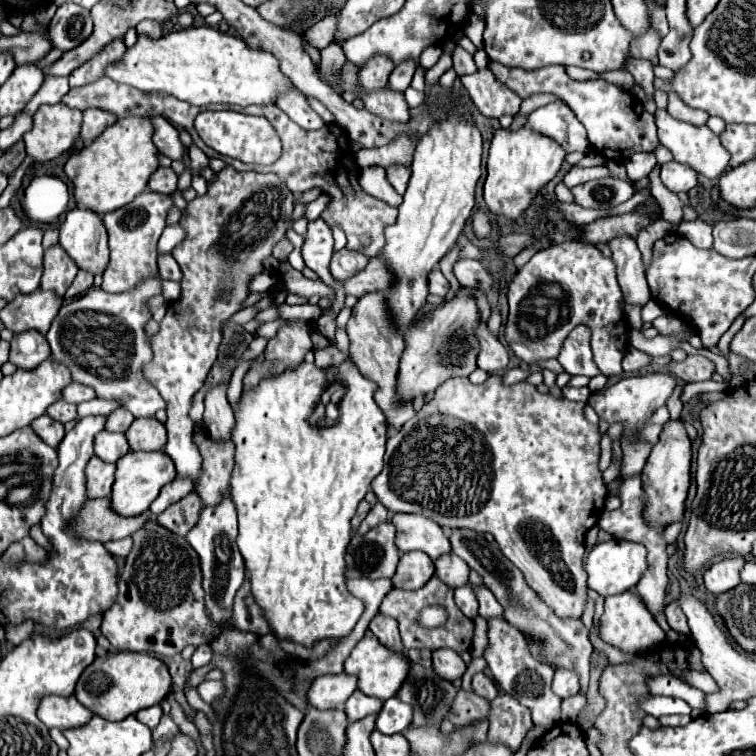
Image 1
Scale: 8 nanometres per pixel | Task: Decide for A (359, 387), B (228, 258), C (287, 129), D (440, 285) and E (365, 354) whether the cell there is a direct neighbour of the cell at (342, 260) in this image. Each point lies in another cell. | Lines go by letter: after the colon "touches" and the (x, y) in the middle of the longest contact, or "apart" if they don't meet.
A: apart
B: apart
C: touches (358, 251)
D: apart
E: apart

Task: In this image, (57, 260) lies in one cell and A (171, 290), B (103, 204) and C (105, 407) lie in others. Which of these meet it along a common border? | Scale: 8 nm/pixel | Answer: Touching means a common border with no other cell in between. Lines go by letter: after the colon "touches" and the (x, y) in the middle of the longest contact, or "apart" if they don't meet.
A: apart
B: apart
C: apart

